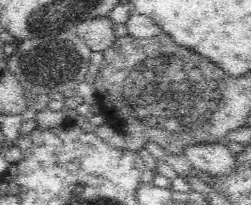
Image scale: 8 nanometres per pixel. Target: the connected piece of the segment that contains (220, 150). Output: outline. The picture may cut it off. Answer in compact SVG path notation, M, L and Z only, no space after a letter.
M224 141L186 145L183 148L183 155L192 167L202 170L210 177L233 171L233 153Z

